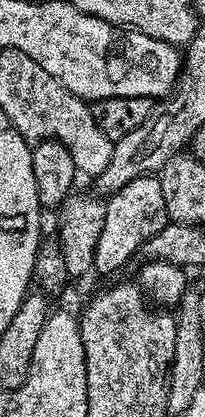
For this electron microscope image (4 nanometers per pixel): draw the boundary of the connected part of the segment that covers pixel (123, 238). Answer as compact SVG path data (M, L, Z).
M148 176L129 180L116 194L106 199L105 224L101 227L101 236L97 240L94 273L115 274L134 254L138 255L143 249L149 236L157 236L161 228L169 221L165 208L165 196L161 192L158 177Z

